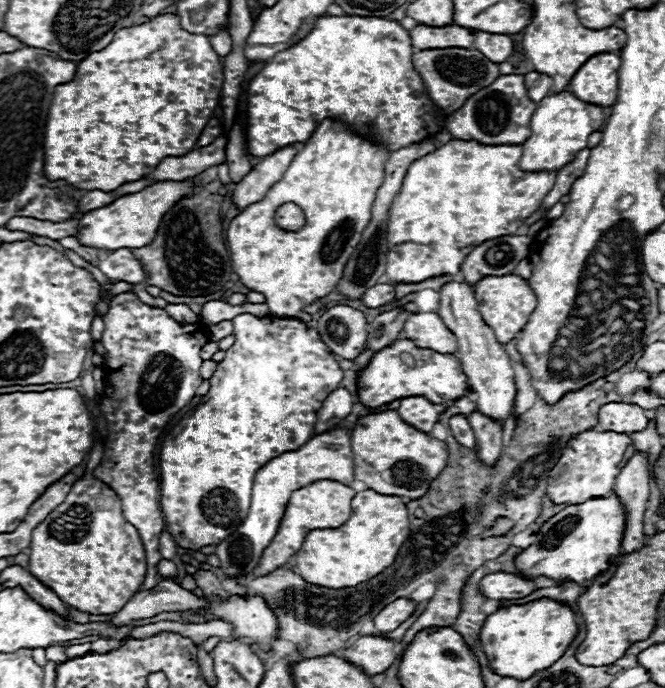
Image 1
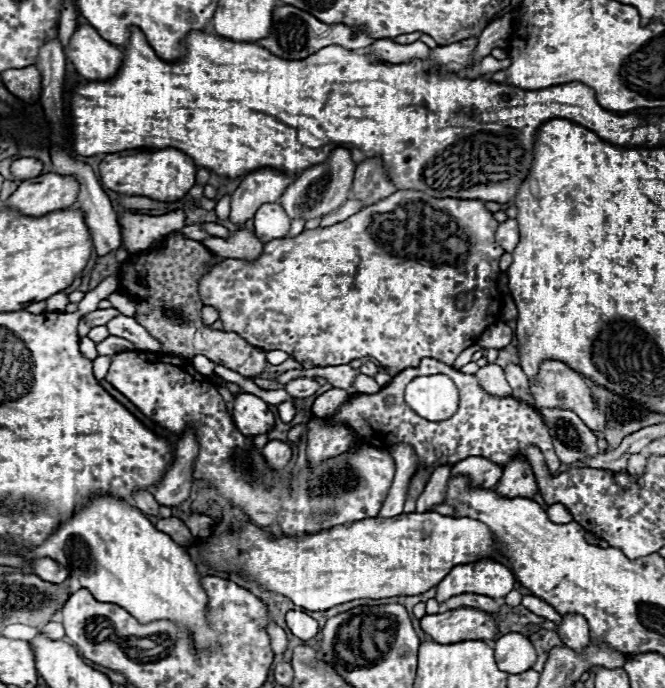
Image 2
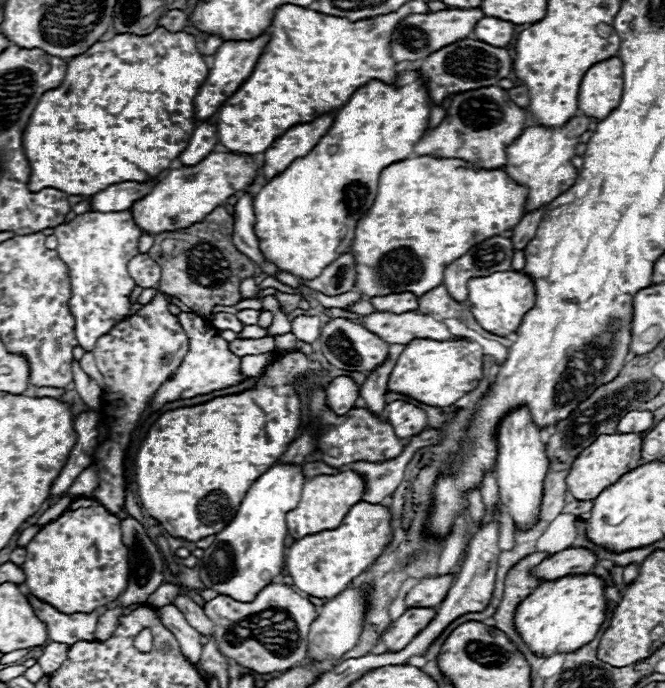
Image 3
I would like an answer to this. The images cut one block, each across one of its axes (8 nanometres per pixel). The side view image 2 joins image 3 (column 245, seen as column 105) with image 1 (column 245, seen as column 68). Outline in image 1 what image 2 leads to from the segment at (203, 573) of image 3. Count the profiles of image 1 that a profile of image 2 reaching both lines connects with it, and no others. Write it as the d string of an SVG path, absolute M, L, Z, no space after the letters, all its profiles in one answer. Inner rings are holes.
M336 428L326 434L318 434L310 438L298 450L290 450L290 452L284 452L272 458L266 466L262 466L256 472L246 520L236 528L234 534L230 534L220 544L216 544L216 556L220 558L220 570L230 578L244 576L244 570L252 570L260 562L264 548L276 536L280 528L280 520L288 506L290 494L298 490L300 486L308 486L310 482L324 480L324 478L344 482L346 486L352 484L354 470L352 470L352 448L350 448L348 430Z

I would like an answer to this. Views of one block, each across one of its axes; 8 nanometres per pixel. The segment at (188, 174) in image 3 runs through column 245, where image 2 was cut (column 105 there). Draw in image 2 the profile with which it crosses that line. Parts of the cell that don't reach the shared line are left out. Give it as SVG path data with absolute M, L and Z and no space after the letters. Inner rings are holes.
M164 148L164 150L144 150L144 152L126 152L108 154L100 162L100 184L106 190L128 194L128 196L146 196L156 202L174 202L184 198L188 190L194 186L196 178L196 164L190 156L176 148Z

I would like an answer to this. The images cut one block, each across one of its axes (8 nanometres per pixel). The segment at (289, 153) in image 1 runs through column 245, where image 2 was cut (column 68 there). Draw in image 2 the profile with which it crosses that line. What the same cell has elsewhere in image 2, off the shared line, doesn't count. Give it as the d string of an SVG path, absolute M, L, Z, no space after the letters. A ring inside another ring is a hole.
M42 174L38 178L24 180L18 190L4 202L4 206L38 218L40 214L50 214L52 210L64 210L76 204L76 198L78 182L72 176Z

